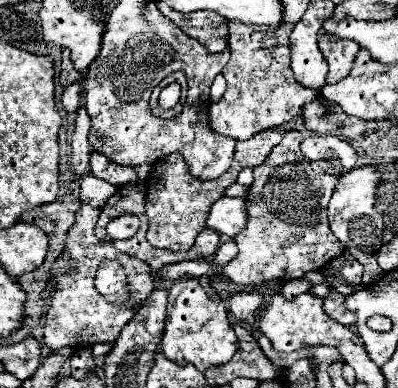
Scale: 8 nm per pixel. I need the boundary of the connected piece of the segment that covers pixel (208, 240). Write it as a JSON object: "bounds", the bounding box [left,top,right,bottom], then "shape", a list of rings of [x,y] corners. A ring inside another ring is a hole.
{"bounds":[167,229,221,263],"shape":[[[203,229],[195,241],[195,247],[191,247],[189,251],[185,253],[167,253],[169,255],[169,261],[167,263],[179,263],[179,261],[187,261],[187,259],[207,259],[211,255],[215,255],[217,247],[221,243],[221,237],[217,231],[213,229]]]}

